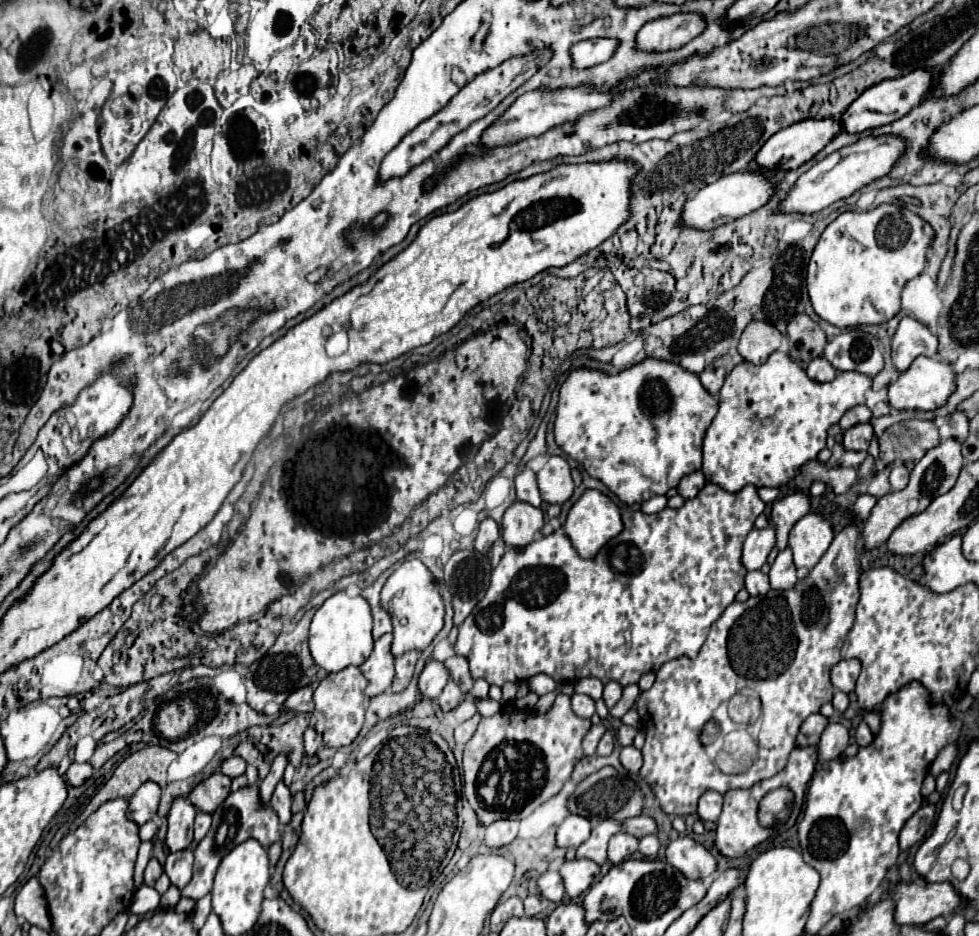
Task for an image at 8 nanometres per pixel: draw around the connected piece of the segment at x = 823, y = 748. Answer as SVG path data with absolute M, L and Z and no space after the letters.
M830 723L830 727L826 727L818 743L820 761L838 759L846 747L848 747L848 729L840 723Z

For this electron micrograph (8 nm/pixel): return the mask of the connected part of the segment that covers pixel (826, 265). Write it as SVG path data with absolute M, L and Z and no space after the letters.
M890 203L862 213L846 211L838 215L824 229L808 265L808 295L816 315L840 329L856 325L880 325L890 321L900 311L900 293L906 281L918 277L924 271L926 255L934 237L936 233L928 221Z

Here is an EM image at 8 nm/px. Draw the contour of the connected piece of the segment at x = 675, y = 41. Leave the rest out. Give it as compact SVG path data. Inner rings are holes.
M678 13L666 19L656 19L646 23L636 35L638 51L664 53L686 45L690 39L704 31L706 23L700 15Z

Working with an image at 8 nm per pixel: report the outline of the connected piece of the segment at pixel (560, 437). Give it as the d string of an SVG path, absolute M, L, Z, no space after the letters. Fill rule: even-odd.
M644 359L642 363L618 373L618 375L604 375L600 371L588 371L588 369L580 369L580 371L572 371L568 375L568 379L564 381L562 389L560 389L560 401L558 401L558 409L556 409L556 423L554 423L554 435L556 435L556 443L558 447L572 457L574 461L578 461L586 473L598 481L602 481L622 503L632 505L632 503L644 503L648 501L652 495L666 495L672 487L678 485L678 481L684 475L690 475L694 471L698 471L702 467L702 441L706 435L706 429L710 427L714 415L718 413L718 401L702 387L700 379L688 371L684 371L680 365L676 363L666 363L666 361L656 361L656 359Z

